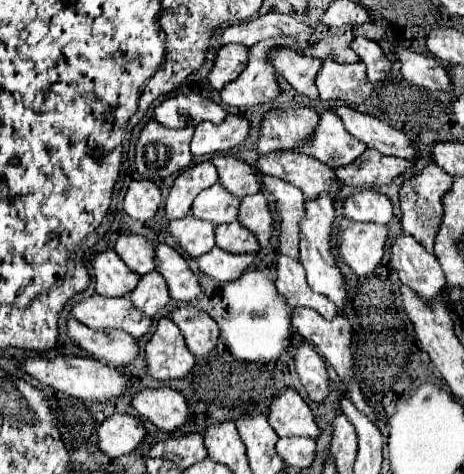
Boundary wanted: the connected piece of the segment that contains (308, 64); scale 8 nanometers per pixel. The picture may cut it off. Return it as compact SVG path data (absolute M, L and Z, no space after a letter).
M273 47L267 51L267 61L275 67L281 77L287 79L289 85L293 85L295 91L311 99L319 97L317 87L313 85L317 69L321 67L319 59L299 55L289 47Z

